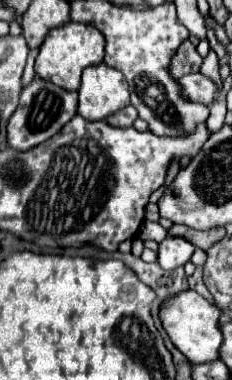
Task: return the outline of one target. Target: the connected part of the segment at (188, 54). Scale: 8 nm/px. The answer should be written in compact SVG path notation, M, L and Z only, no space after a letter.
M185 40L185 42L177 48L177 52L173 54L173 58L171 58L169 74L171 74L173 78L181 78L181 76L185 76L185 74L199 72L201 62L203 62L203 58L201 58L199 52L195 50L195 46L193 46L189 40Z

